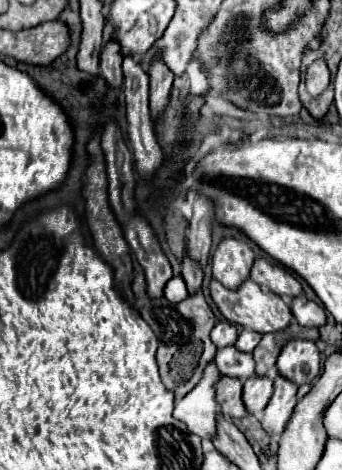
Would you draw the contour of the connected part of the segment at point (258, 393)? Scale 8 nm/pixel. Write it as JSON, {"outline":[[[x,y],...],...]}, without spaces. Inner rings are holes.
{"outline":[[[250,377],[244,383],[244,405],[248,413],[262,411],[272,397],[272,379],[268,377]]]}

